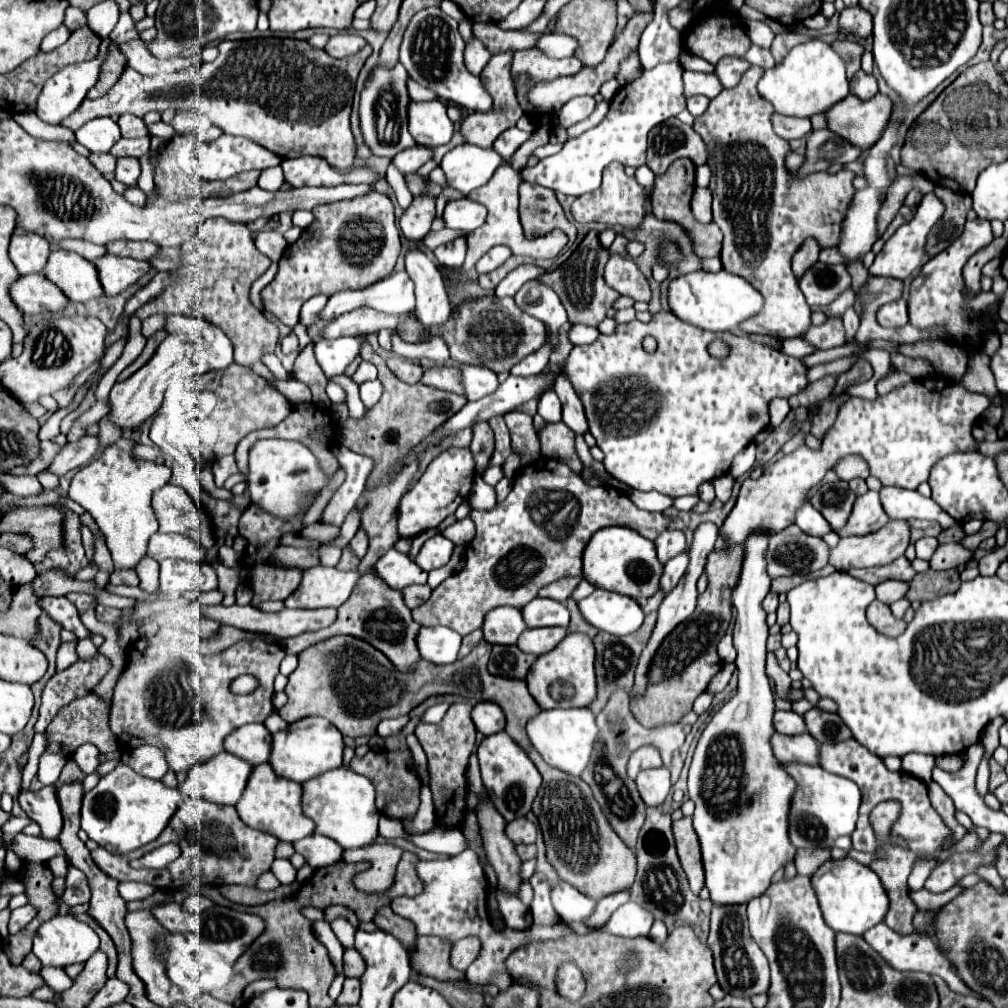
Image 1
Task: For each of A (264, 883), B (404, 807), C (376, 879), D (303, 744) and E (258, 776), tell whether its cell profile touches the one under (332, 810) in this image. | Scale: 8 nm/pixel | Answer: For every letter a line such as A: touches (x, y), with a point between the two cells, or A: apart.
A: apart
B: touches (371, 783)
C: touches (358, 847)
D: touches (321, 774)
E: touches (303, 811)

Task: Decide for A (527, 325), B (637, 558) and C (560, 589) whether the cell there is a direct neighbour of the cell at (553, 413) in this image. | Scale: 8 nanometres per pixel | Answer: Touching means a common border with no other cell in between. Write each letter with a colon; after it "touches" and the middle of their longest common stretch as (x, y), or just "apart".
A: apart
B: apart
C: apart

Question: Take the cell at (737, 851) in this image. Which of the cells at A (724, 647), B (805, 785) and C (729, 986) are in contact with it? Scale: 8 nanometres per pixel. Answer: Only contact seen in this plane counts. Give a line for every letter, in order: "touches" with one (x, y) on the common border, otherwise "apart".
A: touches (734, 647)
B: touches (789, 805)
C: touches (729, 905)

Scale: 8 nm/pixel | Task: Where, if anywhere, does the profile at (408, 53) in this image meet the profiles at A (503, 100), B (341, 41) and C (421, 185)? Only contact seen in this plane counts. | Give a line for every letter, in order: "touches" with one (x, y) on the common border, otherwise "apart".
A: touches (487, 93)
B: apart
C: apart

